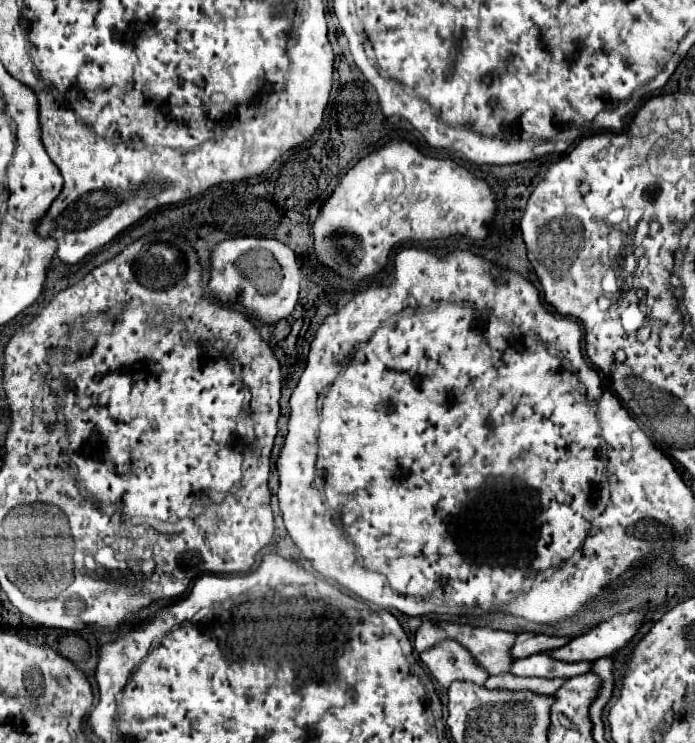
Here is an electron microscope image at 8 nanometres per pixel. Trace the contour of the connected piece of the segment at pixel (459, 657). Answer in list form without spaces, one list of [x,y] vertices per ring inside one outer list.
[[[445,640],[443,644],[423,652],[421,662],[429,668],[433,678],[443,688],[449,688],[455,680],[473,682],[481,686],[489,678],[483,668],[475,666],[471,654],[453,640]]]

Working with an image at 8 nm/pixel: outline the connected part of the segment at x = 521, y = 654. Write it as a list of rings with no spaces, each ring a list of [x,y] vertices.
[[[523,632],[523,634],[517,634],[515,644],[511,646],[509,654],[511,654],[511,658],[517,660],[517,658],[525,658],[525,656],[531,656],[531,654],[539,654],[539,652],[559,648],[567,642],[569,642],[569,638],[555,638],[555,636],[545,636],[545,634]]]

